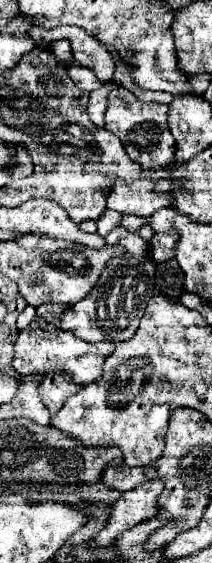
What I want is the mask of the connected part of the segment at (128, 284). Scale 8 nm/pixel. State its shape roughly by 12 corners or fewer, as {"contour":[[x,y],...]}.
{"contour":[[147,254],[37,316],[87,342],[133,338],[157,296]]}

